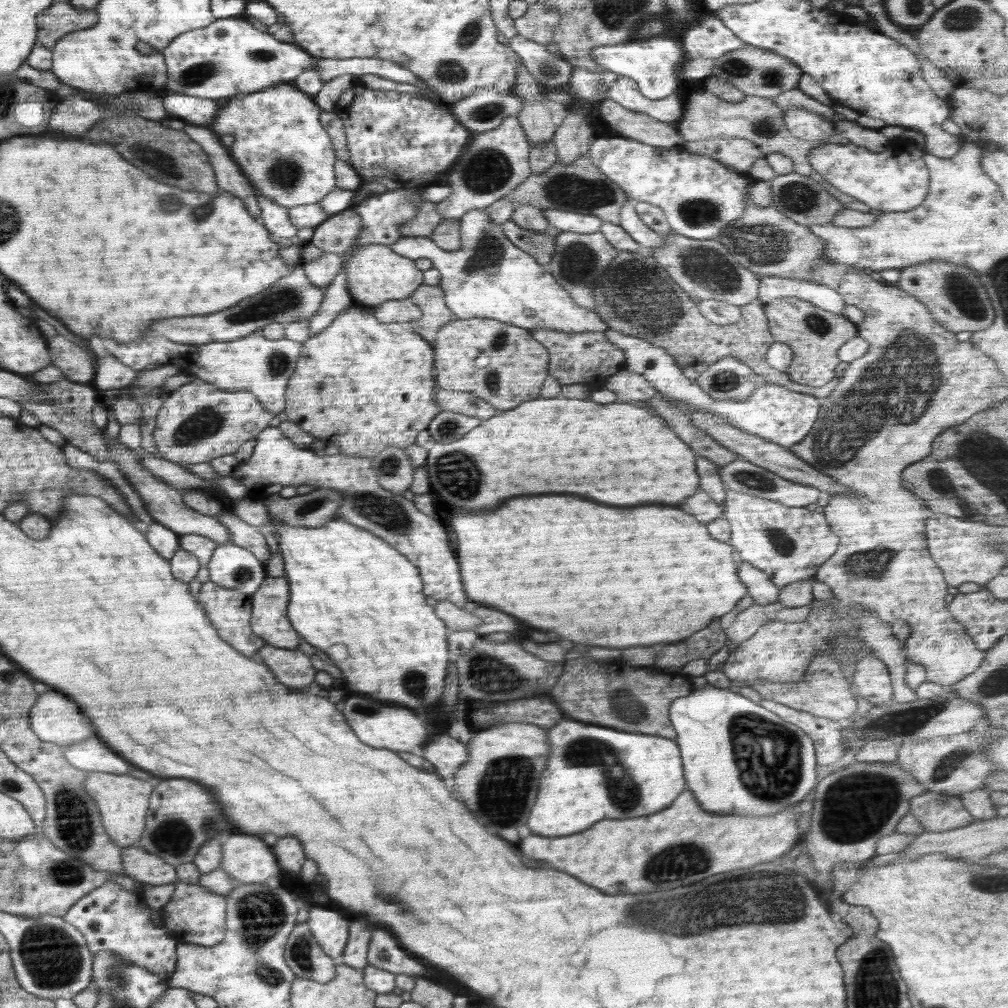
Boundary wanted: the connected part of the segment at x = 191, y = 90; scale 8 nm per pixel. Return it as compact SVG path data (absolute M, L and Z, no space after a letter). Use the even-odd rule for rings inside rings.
M241 16L214 19L208 26L179 34L164 48L163 55L168 71L165 87L155 92L155 97L185 94L198 98L227 100L230 97L268 90L281 81L292 82L307 66L319 70L323 84L342 74L357 76L375 74L401 83L429 88L413 72L381 58L321 58L316 57L297 44L276 40L270 33L256 29Z

